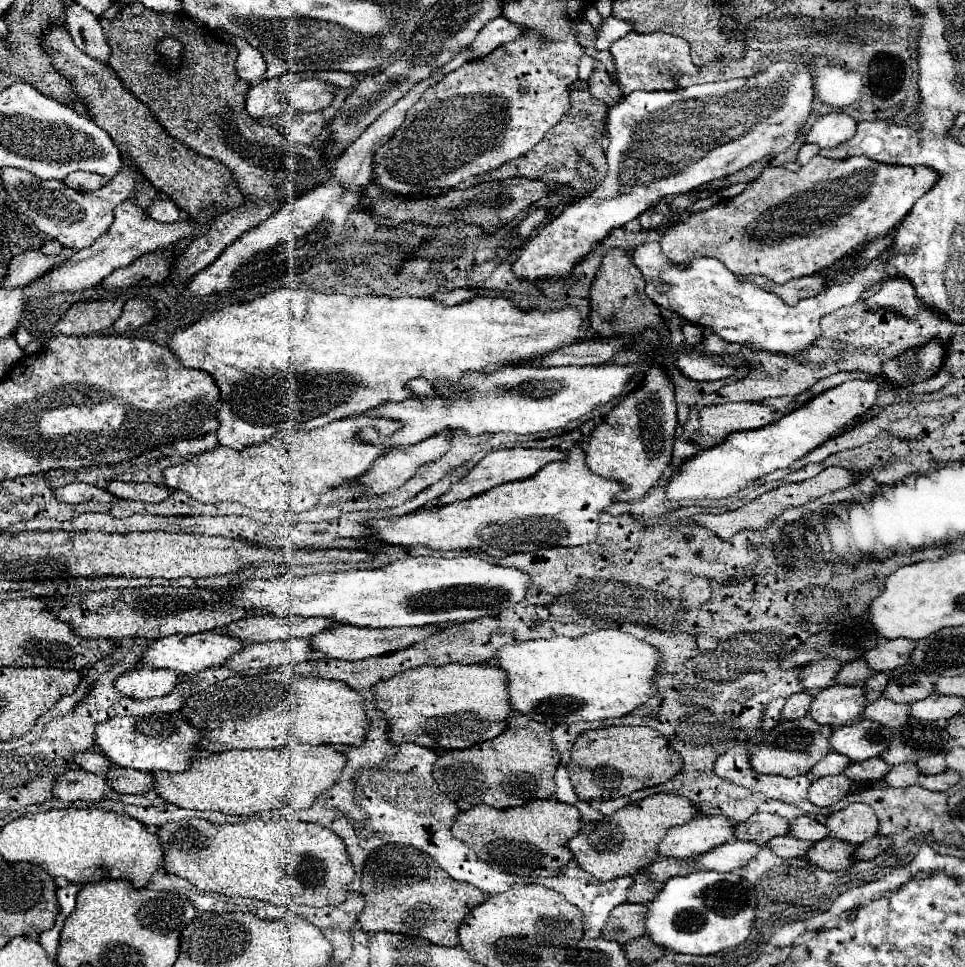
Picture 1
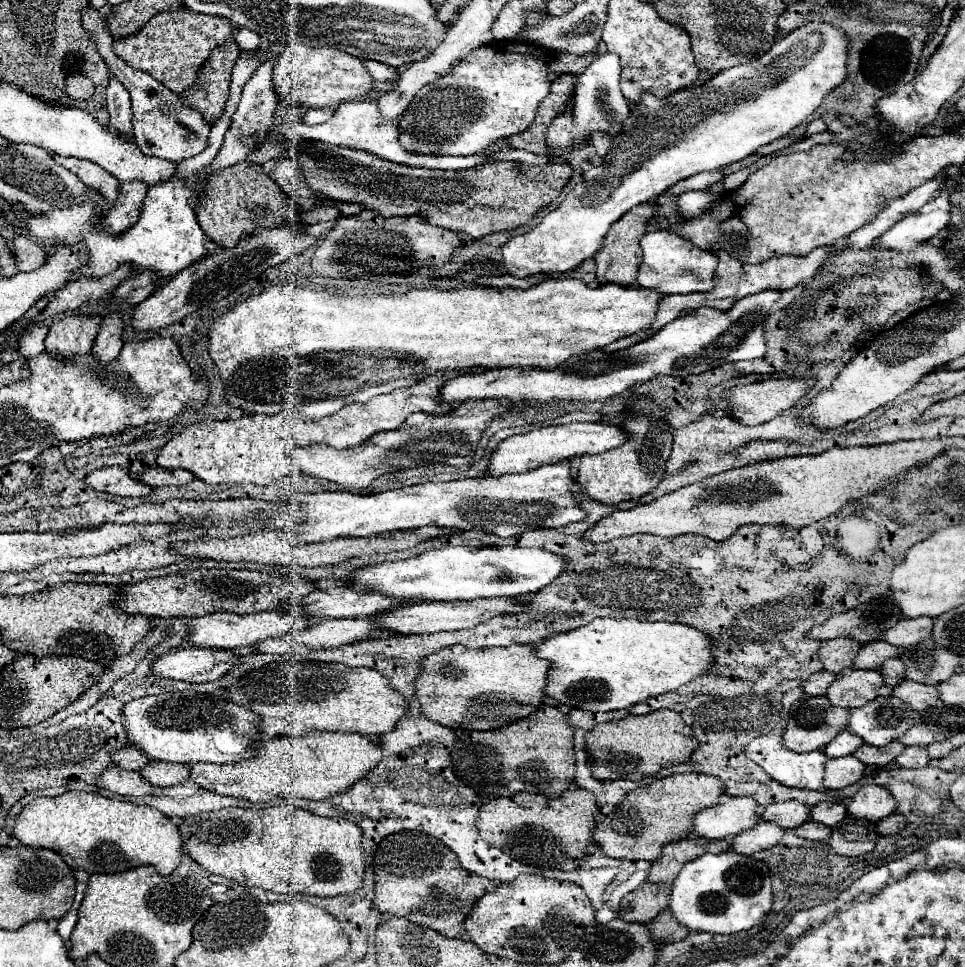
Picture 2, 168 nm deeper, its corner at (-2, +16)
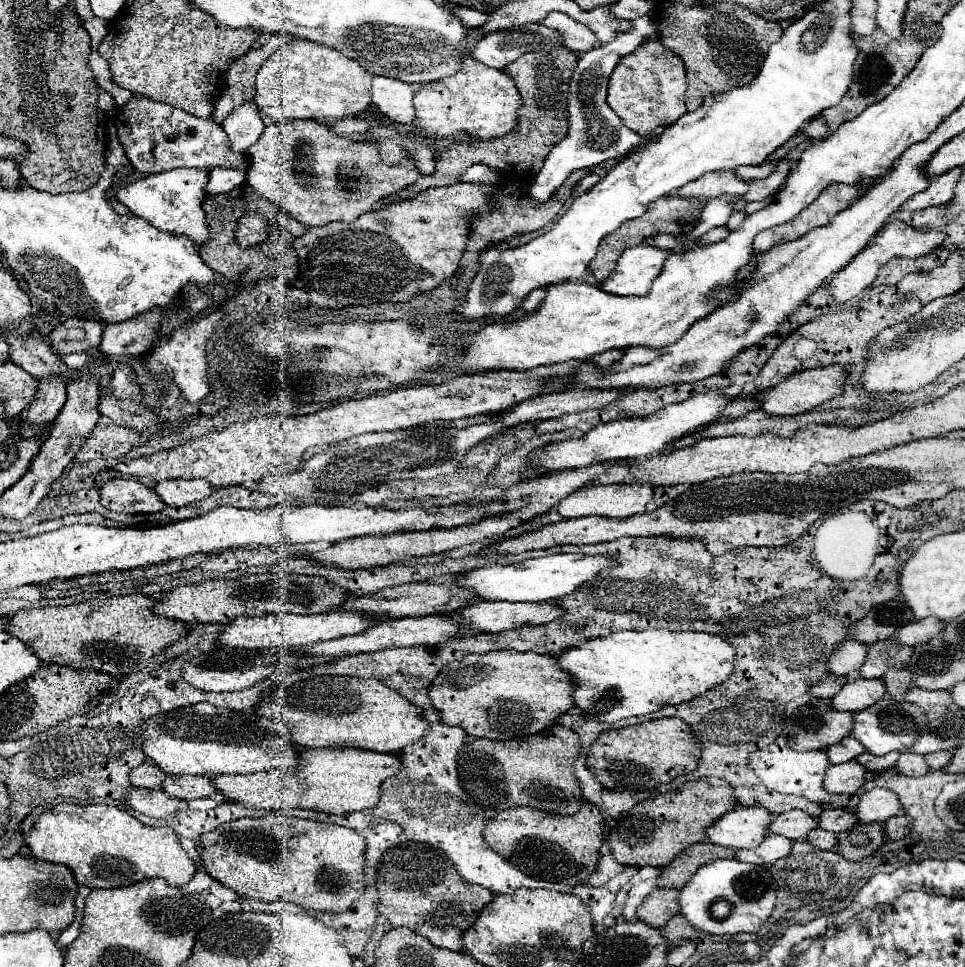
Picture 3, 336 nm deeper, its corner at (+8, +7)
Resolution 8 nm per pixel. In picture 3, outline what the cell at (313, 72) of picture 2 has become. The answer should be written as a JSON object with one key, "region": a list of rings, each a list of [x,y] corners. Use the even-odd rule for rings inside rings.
{"region":[[[290,41],[278,47],[270,59],[260,67],[256,75],[256,95],[254,101],[258,109],[276,119],[276,121],[292,121],[292,119],[344,119],[350,115],[358,115],[370,105],[370,79],[372,75],[364,71],[356,61],[346,59],[338,51],[318,45],[312,41]]]}

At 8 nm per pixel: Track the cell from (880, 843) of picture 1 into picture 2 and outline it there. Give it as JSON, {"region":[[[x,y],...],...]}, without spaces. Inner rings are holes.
{"region":[[[890,814],[884,820],[878,822],[878,832],[880,834],[898,834],[906,826],[906,818],[902,814]]]}

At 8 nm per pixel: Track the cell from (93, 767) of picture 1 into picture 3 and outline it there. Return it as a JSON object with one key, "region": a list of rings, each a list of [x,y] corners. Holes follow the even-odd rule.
{"region":[[[142,763],[130,771],[130,783],[134,787],[146,787],[146,789],[158,789],[160,783],[170,777],[164,771],[160,771],[156,765]]]}

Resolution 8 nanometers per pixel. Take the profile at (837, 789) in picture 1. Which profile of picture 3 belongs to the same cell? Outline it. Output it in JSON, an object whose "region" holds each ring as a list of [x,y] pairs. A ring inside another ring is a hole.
{"region":[[[858,761],[830,765],[824,775],[824,789],[828,793],[854,795],[862,787],[864,775],[866,775],[866,769]]]}

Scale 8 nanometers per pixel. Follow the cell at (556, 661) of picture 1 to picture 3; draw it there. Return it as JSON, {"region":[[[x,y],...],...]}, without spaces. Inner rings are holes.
{"region":[[[648,629],[648,631],[618,631],[608,637],[588,639],[580,647],[570,647],[558,655],[558,665],[564,669],[574,687],[574,705],[582,709],[586,717],[598,721],[620,721],[624,717],[640,717],[662,709],[664,705],[678,705],[690,701],[714,685],[728,679],[734,667],[734,649],[722,637],[710,633],[674,633],[668,629]]]}

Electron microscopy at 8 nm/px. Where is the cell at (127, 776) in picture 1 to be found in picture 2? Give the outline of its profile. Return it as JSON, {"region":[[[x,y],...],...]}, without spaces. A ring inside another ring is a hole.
{"region":[[[156,760],[148,768],[144,768],[142,776],[148,776],[148,780],[152,780],[152,784],[156,786],[178,786],[190,778],[190,766],[188,764],[164,764]]]}

